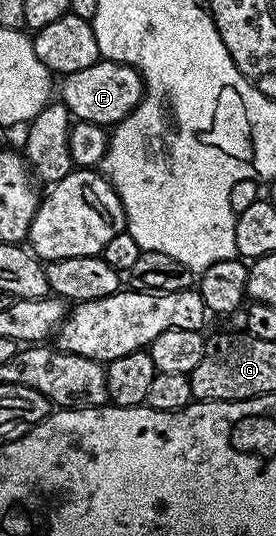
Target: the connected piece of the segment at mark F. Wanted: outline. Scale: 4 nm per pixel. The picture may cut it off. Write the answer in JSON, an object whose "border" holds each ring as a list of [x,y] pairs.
{"border":[[[100,59],[93,67],[73,71],[62,78],[58,96],[75,121],[84,121],[104,127],[115,127],[126,122],[145,97],[143,76],[131,65],[120,61]]]}

